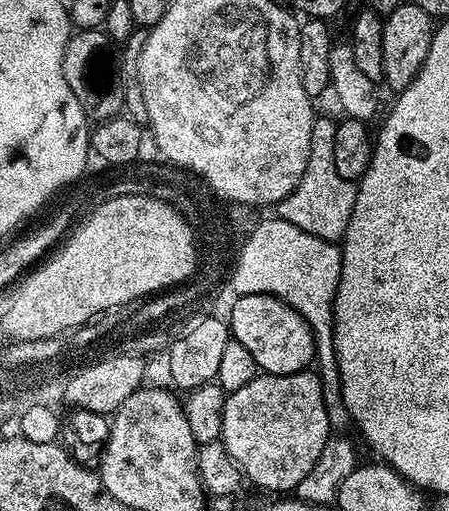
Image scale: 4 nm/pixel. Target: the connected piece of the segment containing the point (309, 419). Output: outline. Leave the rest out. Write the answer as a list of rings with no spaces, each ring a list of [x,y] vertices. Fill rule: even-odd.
[[[314,372],[297,374],[259,373],[252,384],[228,395],[222,413],[221,441],[247,483],[255,482],[262,492],[294,492],[300,480],[320,460],[324,444],[332,436],[324,408],[322,380]]]

